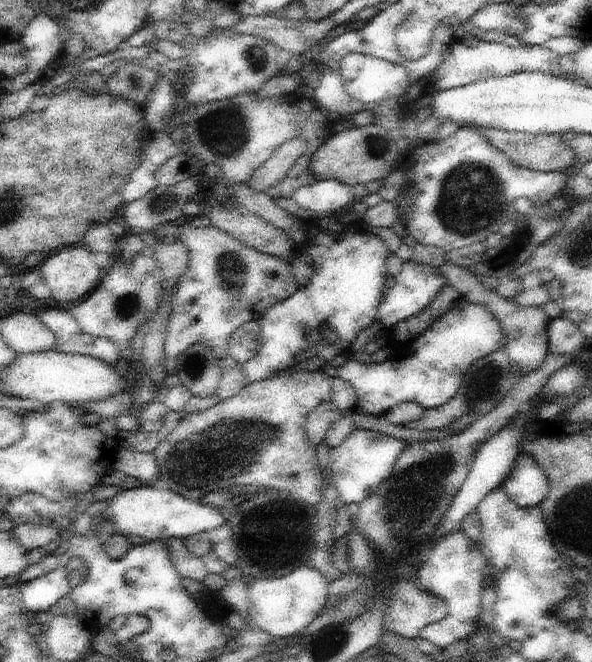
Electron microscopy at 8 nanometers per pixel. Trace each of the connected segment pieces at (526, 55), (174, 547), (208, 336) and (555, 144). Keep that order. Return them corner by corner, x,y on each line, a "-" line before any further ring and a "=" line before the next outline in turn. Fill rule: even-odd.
459,38
456,39
448,58
442,62
435,74
435,87
439,91
472,84
482,78
511,75
519,72
543,72
554,74
560,68
560,54
550,48
534,45
509,46
494,41
480,41
476,46
466,46
=
172,538
166,542
170,560
176,568
176,572
184,578
192,578
196,582
204,582
209,570
206,568
204,558
192,554
186,546
186,538
=
189,222
181,224
179,239
187,244
190,253
188,268
176,288
176,296
173,300
172,314
167,329
165,340
165,369
166,374
176,374
177,360
180,353
194,344
208,346
219,359
228,358
229,342
232,334
245,322
258,320
268,312
270,306
286,300
299,289
294,270
291,264
284,262
282,258
270,256
254,250
254,248
242,244
232,234
218,230
214,227
194,227
=
488,128
482,133
488,138
488,142
494,148
502,150
506,156
517,166
534,171
544,171
546,173
552,171
561,171
571,168
575,164
576,157
574,151
568,142
564,142
562,133
556,134
532,134
522,131
506,131
504,129

